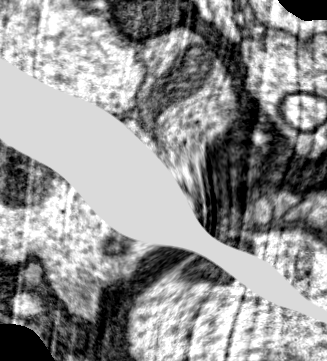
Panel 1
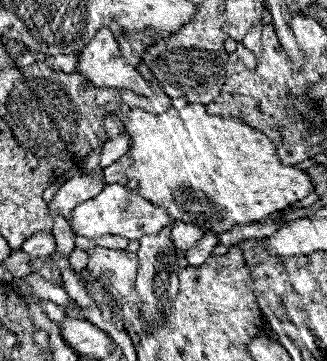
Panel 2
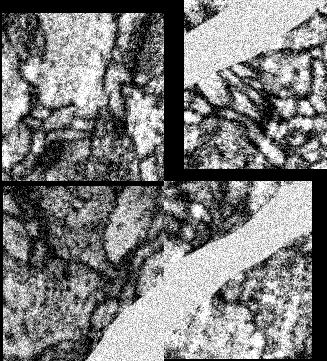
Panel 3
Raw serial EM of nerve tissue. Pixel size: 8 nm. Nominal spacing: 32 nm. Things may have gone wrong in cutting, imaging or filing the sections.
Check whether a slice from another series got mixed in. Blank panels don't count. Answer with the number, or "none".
1

